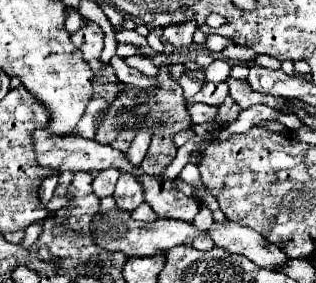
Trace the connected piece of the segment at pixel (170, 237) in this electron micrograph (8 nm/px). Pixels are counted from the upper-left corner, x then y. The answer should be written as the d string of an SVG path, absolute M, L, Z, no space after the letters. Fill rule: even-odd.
M111 209L107 213L97 213L91 221L91 235L95 245L103 247L105 251L121 251L127 257L149 257L155 255L157 251L169 251L171 247L185 245L189 241L195 241L199 237L209 237L207 231L201 231L193 223L185 221L175 221L175 219L157 219L157 221L143 223L131 219L127 211L121 209Z

